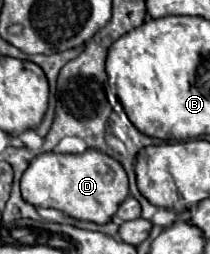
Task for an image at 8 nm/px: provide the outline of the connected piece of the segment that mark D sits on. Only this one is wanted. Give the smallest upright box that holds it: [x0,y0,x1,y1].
[21,149,129,223]

